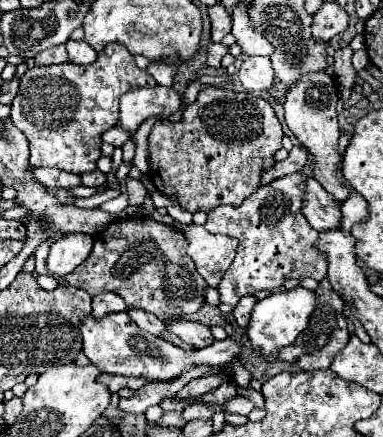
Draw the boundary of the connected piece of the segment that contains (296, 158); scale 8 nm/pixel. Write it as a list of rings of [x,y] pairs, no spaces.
[[[295,146],[283,162],[277,162],[271,170],[267,170],[267,174],[263,174],[261,184],[269,184],[269,182],[273,182],[275,178],[281,178],[281,176],[293,174],[293,172],[299,172],[299,170],[305,166],[305,158],[307,158],[307,156],[309,156],[307,148]]]

